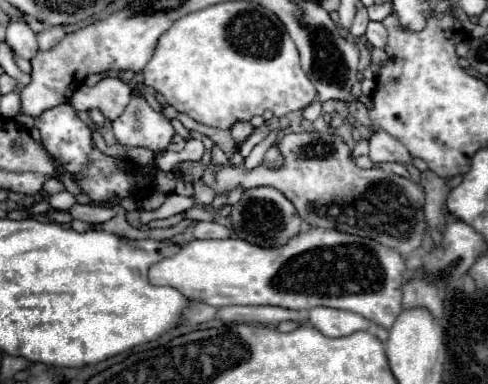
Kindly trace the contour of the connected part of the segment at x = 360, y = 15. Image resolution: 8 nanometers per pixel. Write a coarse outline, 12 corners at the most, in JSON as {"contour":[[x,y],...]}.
{"contour":[[359,5],[349,33],[355,39],[365,33],[367,11]]}

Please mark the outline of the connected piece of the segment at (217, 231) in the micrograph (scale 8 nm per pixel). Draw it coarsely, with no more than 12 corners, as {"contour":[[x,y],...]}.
{"contour":[[197,221],[195,239],[225,239],[231,229],[217,221]]}

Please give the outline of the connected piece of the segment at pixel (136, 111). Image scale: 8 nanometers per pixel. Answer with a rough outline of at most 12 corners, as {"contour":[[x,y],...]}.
{"contour":[[135,93],[113,121],[125,147],[167,149],[169,119]]}

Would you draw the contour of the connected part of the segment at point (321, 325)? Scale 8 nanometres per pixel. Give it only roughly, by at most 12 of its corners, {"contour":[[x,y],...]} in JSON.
{"contour":[[313,307],[309,323],[327,337],[343,337],[371,323],[351,311]]}

